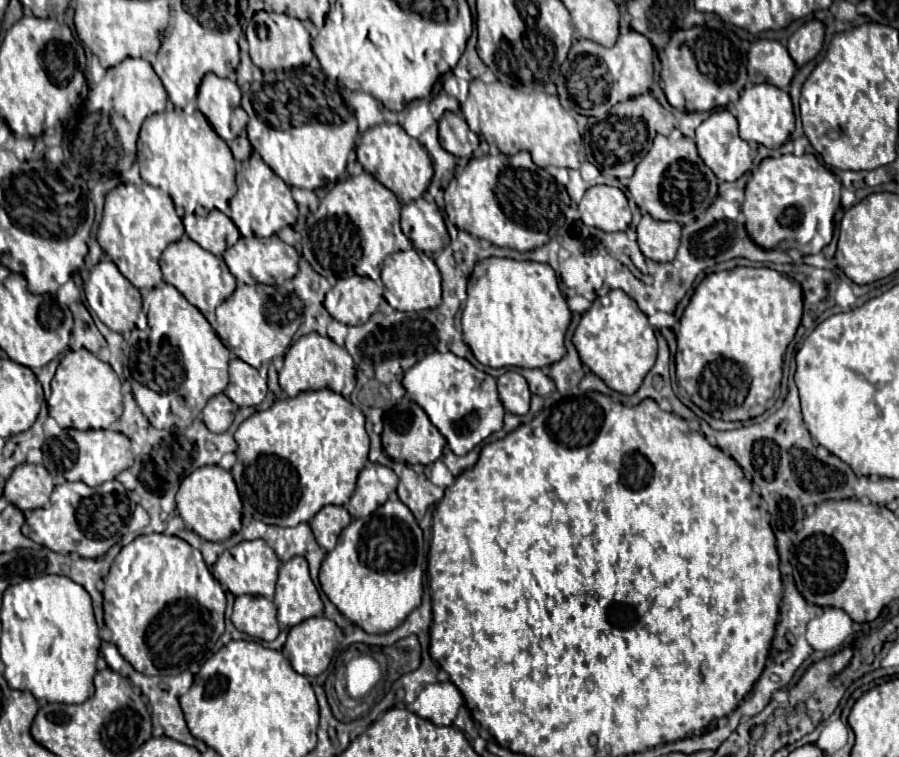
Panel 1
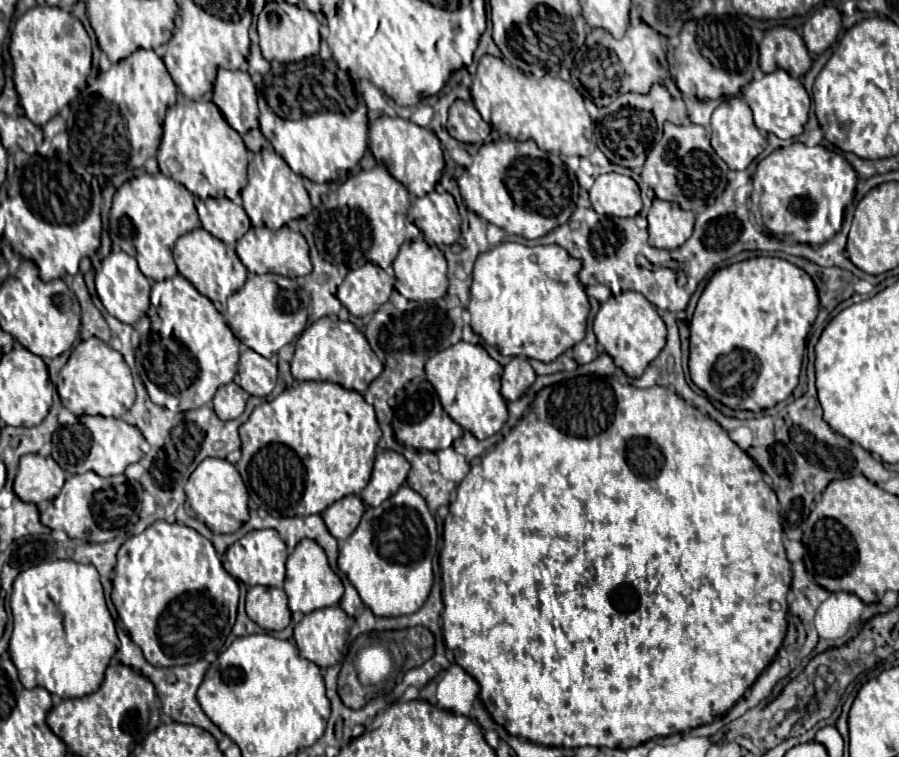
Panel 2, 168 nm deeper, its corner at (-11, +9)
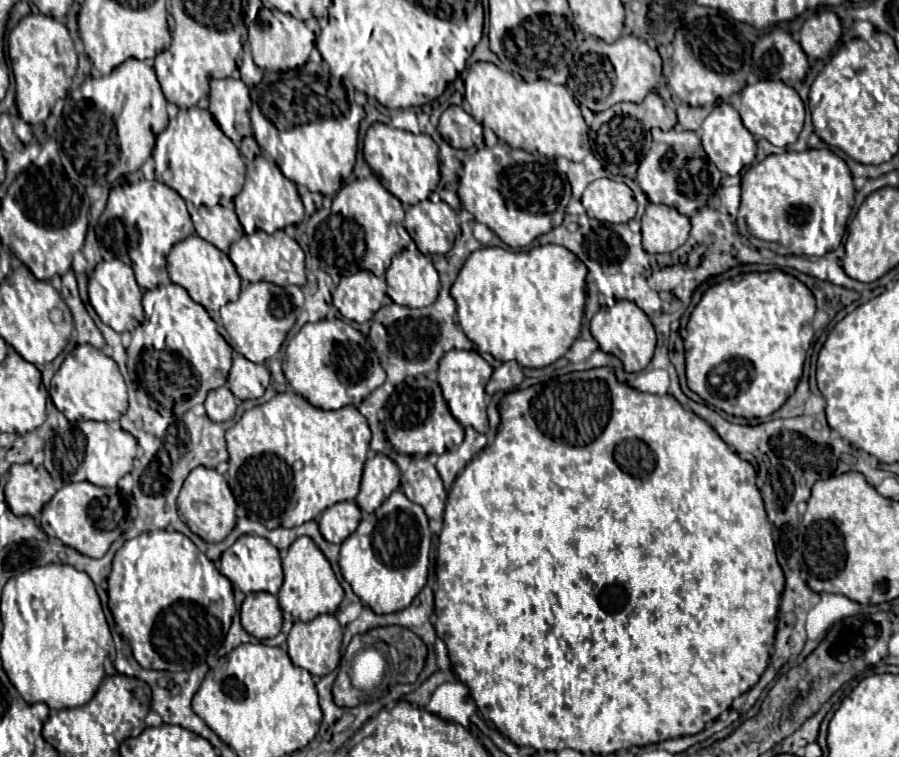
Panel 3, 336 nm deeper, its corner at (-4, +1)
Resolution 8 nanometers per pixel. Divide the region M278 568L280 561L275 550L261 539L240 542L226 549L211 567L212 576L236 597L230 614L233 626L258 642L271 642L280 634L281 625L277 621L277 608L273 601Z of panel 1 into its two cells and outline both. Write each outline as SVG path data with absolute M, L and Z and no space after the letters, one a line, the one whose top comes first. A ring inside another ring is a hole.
M256 539L240 542L218 557L217 562L211 567L212 576L221 584L226 591L233 596L264 596L269 600L274 599L276 582L278 579L279 558L265 540Z
M236 596L230 614L233 626L239 632L261 642L271 642L280 634L281 625L277 621L274 601L264 596Z

